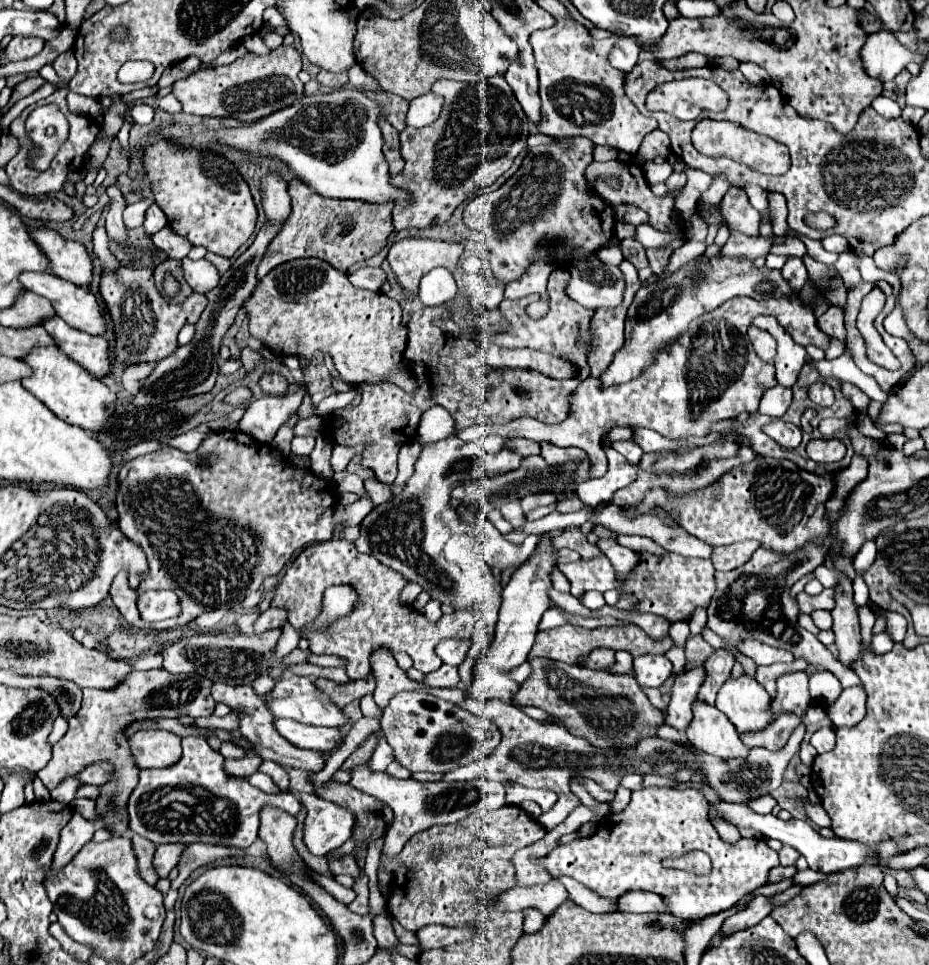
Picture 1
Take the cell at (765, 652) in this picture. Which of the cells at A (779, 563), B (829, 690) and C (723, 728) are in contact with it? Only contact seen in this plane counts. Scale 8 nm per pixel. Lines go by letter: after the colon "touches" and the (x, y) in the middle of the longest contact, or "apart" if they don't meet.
A: touches (766, 644)
B: apart
C: apart

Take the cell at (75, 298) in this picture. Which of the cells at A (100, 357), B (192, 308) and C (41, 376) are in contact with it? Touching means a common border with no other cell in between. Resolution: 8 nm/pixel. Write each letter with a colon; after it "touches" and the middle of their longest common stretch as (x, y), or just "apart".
A: touches (76, 328)
B: touches (102, 303)
C: apart

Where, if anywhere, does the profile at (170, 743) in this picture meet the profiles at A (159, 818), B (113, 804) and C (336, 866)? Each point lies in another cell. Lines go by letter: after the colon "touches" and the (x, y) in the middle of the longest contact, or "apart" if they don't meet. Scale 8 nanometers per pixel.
A: touches (170, 764)
B: touches (133, 755)
C: apart

